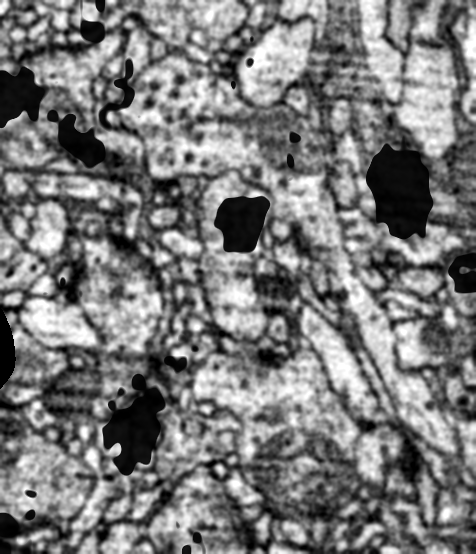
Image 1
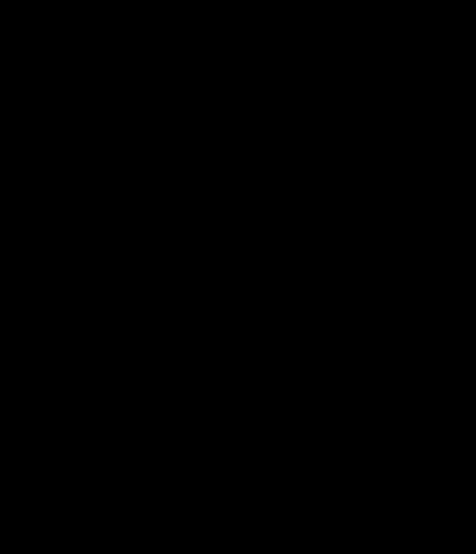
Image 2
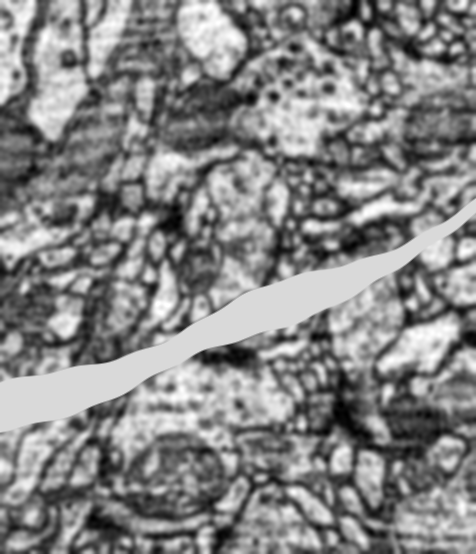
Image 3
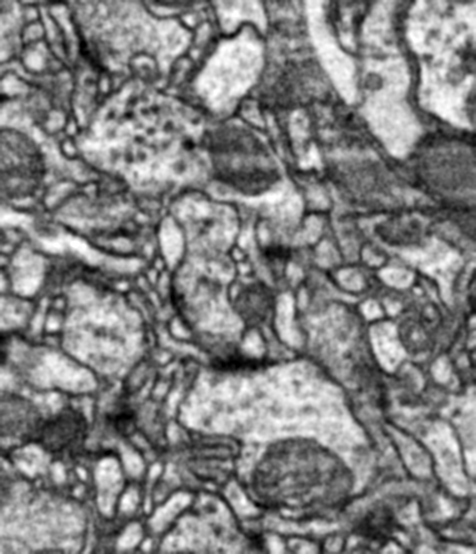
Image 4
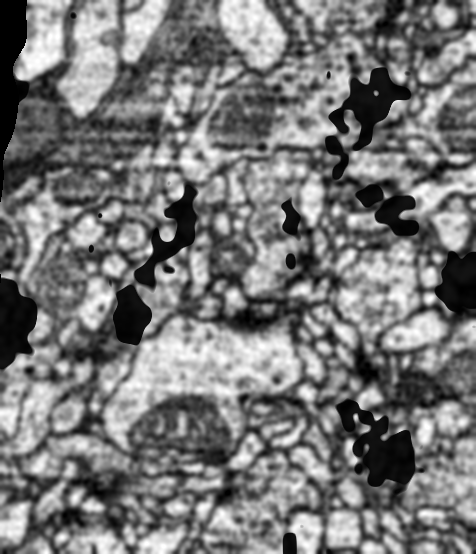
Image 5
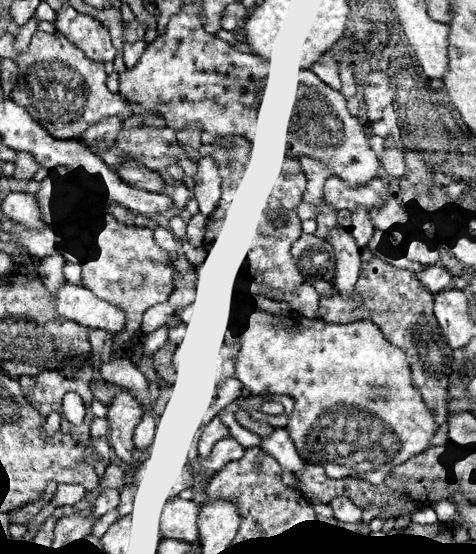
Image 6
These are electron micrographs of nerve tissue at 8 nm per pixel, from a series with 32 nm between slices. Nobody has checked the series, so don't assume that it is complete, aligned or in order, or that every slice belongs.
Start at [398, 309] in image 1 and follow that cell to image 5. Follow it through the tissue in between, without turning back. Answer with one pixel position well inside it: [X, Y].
[112, 265]

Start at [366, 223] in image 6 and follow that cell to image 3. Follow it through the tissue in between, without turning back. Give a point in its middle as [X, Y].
[156, 249]

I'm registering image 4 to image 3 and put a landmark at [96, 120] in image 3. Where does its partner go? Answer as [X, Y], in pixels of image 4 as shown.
[348, 145]

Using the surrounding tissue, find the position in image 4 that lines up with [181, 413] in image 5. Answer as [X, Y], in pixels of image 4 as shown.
[302, 457]

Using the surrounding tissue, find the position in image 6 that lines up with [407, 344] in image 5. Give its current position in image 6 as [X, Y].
[93, 320]

